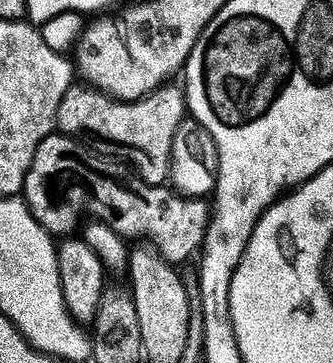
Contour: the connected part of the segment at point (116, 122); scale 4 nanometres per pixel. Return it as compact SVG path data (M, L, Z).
M89 85L72 86L60 103L57 130L72 139L114 147L119 155L115 156L129 164L142 182L150 187L161 187L170 178L172 141L176 141L180 125L188 118L186 92L181 86L174 86L162 87L134 103L111 99Z

